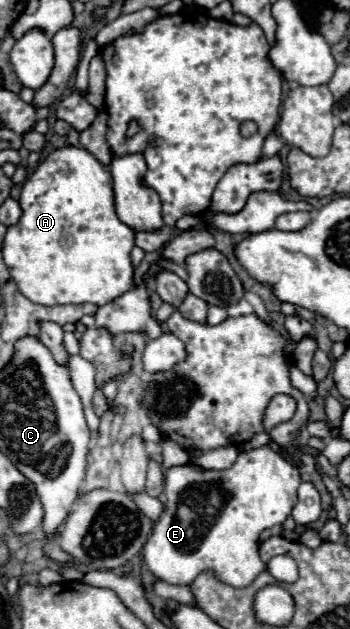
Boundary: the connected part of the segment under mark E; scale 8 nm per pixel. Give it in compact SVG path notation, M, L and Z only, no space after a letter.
M270 446L254 448L250 452L240 452L238 460L226 470L204 470L202 466L196 464L170 468L164 484L164 494L166 494L164 512L154 524L152 536L144 546L144 560L150 572L158 580L176 586L190 586L198 574L208 570L218 580L236 588L244 588L252 584L252 580L262 570L266 570L266 564L260 560L260 552L258 552L260 534L266 528L284 524L294 504L298 502L296 490L300 482L302 480L298 468L290 464L286 458L278 456Z

